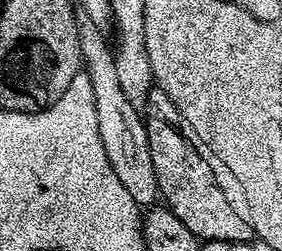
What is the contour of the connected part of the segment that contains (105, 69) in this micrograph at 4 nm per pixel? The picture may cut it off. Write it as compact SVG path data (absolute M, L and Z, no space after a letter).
M85 17L80 19L77 31L81 60L87 64L91 88L95 92L95 117L99 120L99 140L103 140L107 160L111 160L111 168L115 168L115 176L119 176L123 188L127 188L131 200L135 200L139 207L152 207L156 203L153 201L158 201L159 195L155 180L155 164L151 164L151 144L147 144L147 128L142 111L133 106L131 100L127 100L127 95L123 93L117 75L115 54L111 49L110 39L109 42L105 39L106 31L100 30Z

